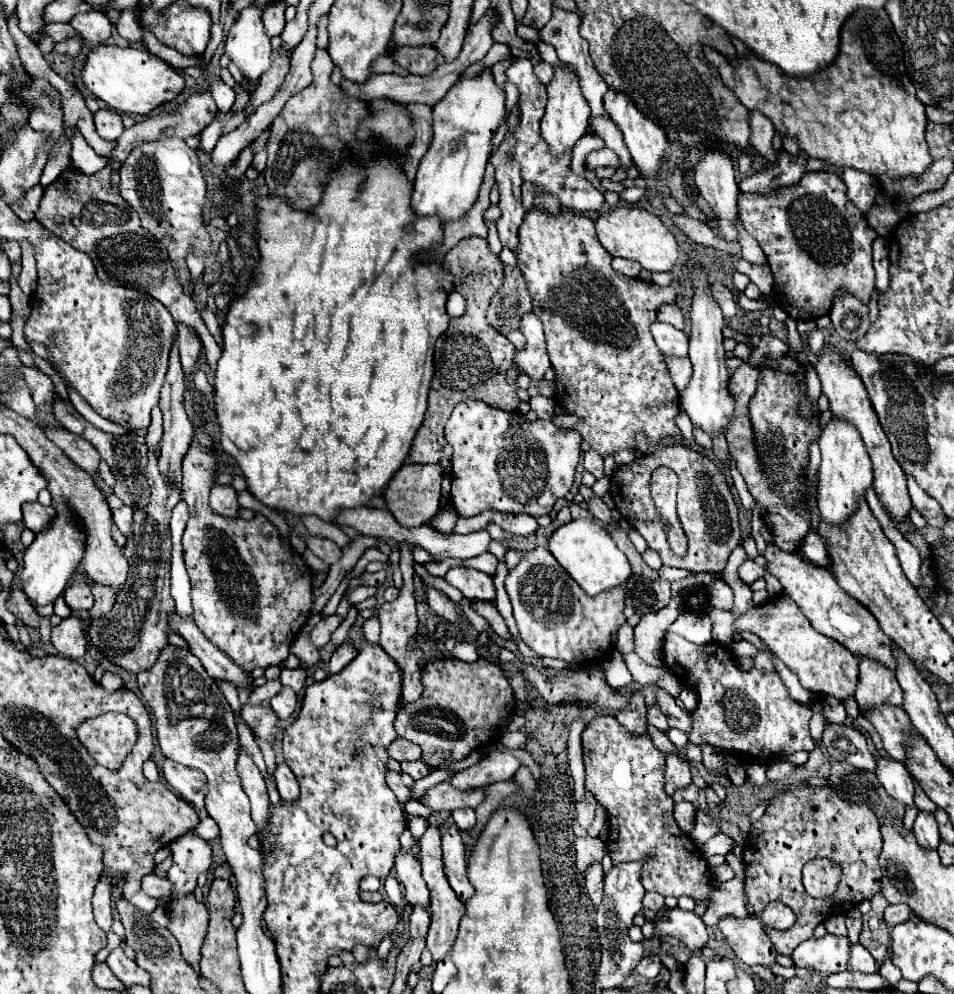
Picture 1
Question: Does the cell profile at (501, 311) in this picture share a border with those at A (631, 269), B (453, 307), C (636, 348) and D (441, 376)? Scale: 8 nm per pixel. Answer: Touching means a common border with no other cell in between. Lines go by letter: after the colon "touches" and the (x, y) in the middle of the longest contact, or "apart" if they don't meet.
A: apart
B: apart
C: touches (527, 286)
D: touches (489, 320)

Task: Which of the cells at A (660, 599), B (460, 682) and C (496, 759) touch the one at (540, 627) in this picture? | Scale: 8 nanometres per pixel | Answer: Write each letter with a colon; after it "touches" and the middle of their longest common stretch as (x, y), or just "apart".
A: touches (625, 595)
B: apart
C: apart

